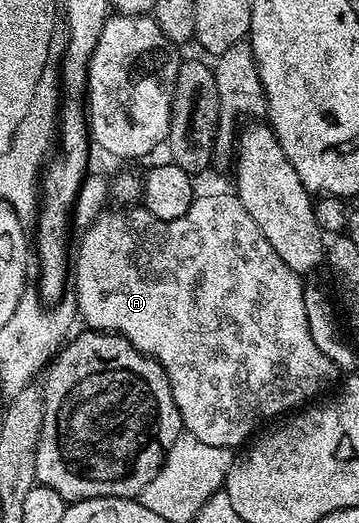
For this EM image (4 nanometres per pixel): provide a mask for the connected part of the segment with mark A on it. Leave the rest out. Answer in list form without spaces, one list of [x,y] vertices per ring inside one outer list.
[[[232,192],[194,196],[191,207],[187,207],[187,212],[179,215],[179,219],[170,221],[155,219],[155,215],[151,215],[151,211],[143,207],[109,207],[102,211],[80,236],[81,242],[78,245],[76,242],[75,260],[71,265],[71,289],[72,292],[73,289],[77,292],[77,309],[81,312],[82,319],[86,321],[84,324],[99,333],[117,333],[132,343],[138,352],[162,365],[170,381],[171,395],[175,399],[175,407],[179,409],[181,424],[186,434],[213,447],[232,450],[235,445],[244,446],[254,436],[253,428],[260,421],[265,421],[268,417],[280,418],[320,398],[324,394],[321,392],[333,380],[334,382],[338,380],[337,366],[331,363],[331,359],[327,359],[327,355],[323,355],[323,351],[319,351],[319,347],[315,347],[315,339],[311,339],[311,327],[307,327],[305,306],[306,286],[301,285],[302,278],[295,271],[291,271],[291,267],[287,267],[283,259],[279,259],[275,247],[267,243],[263,231],[259,231],[251,215],[247,215],[247,207],[243,207],[243,203]]]

